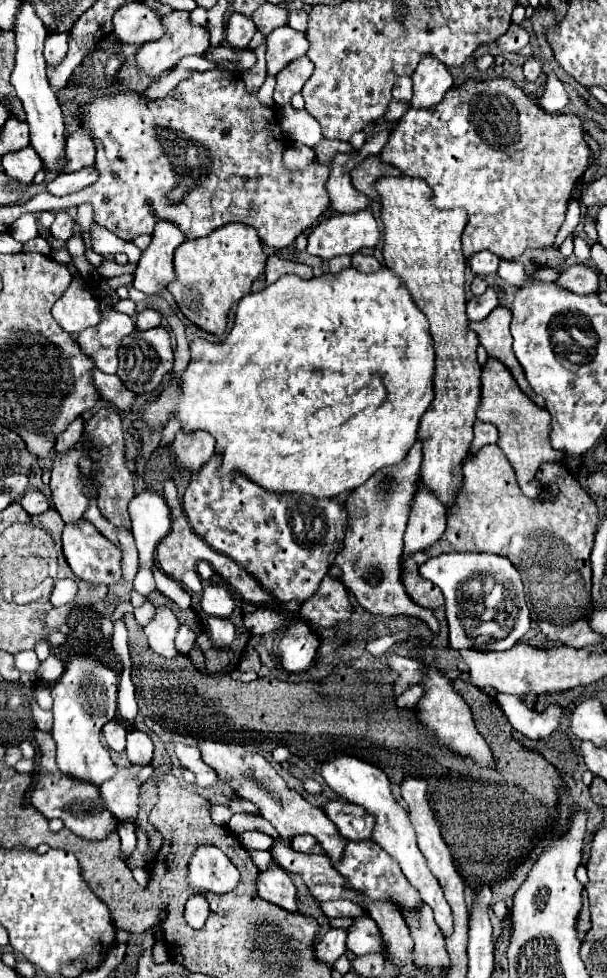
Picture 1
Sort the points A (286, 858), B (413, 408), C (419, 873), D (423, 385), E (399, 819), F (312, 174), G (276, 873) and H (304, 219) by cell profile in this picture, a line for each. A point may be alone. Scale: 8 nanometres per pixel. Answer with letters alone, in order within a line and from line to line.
A
B D
C E
F H
G

